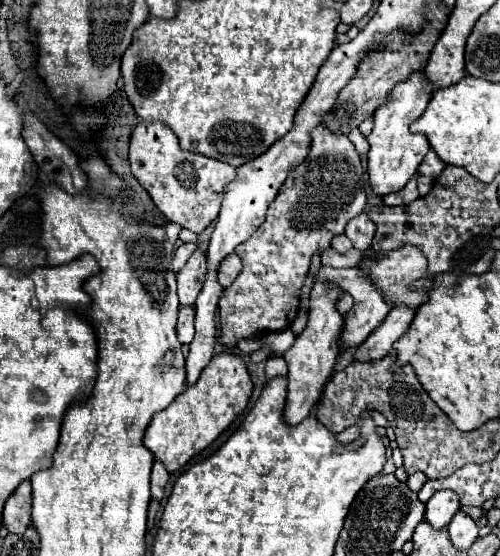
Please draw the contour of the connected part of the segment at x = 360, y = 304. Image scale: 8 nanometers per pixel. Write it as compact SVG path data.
M322 265L314 273L314 279L316 281L336 281L354 299L354 307L344 315L344 333L340 335L340 347L342 349L360 345L384 321L384 317L390 313L390 305L384 301L382 293L376 289L376 285L372 281L364 279L364 275L360 273L360 269L356 269L356 267L350 267L350 269L334 269L334 267L324 267Z

